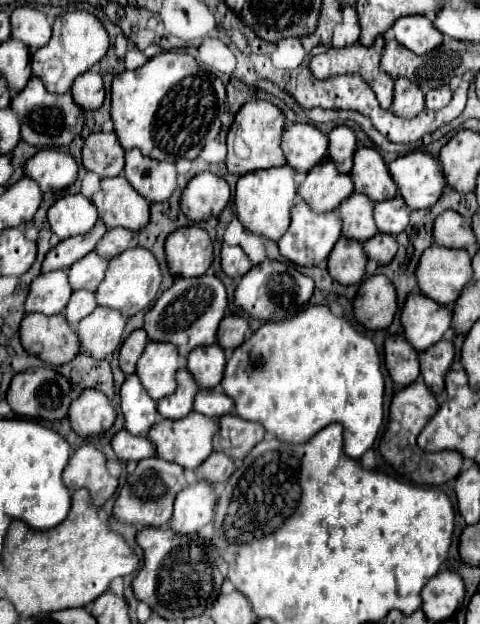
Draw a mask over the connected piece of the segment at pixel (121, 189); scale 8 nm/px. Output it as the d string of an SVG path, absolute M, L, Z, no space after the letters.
M124 175L102 179L102 187L92 201L108 227L140 231L150 219L150 203L128 183L128 179L124 179Z

